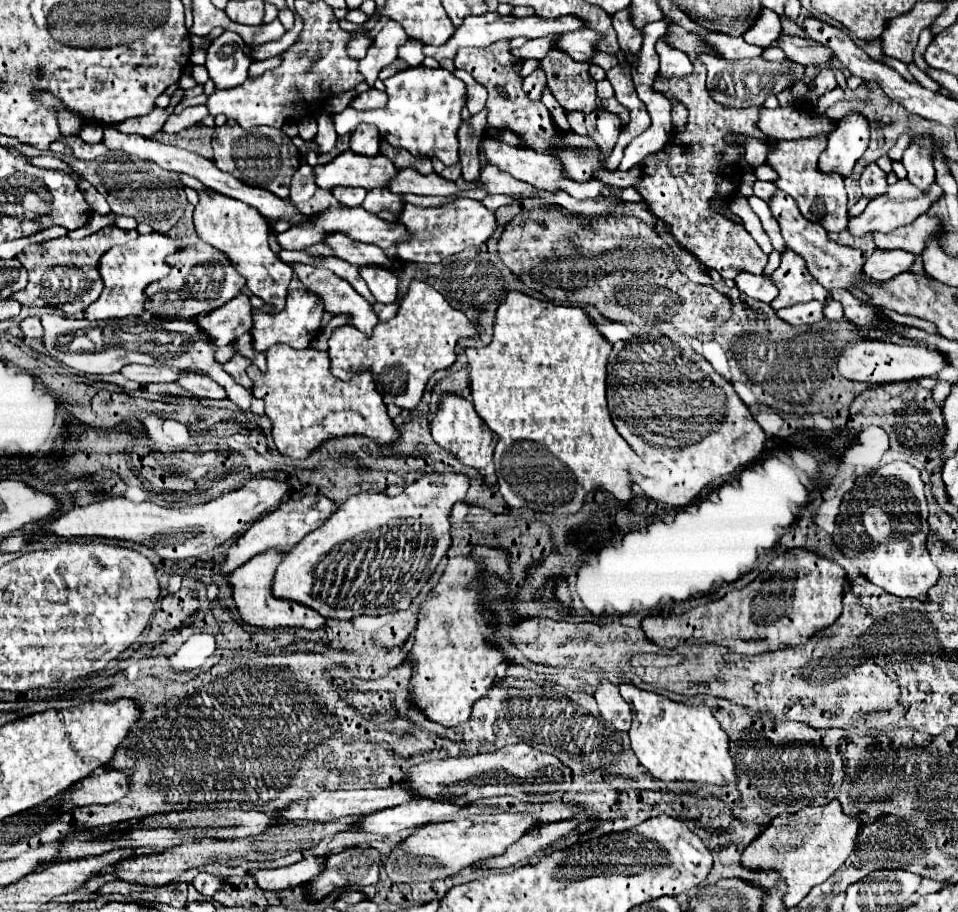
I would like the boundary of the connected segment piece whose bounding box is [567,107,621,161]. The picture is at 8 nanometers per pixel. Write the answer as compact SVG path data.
M597 109L589 115L585 113L579 113L579 111L573 111L573 113L567 113L567 119L569 119L569 125L571 125L571 131L573 133L579 133L579 135L589 135L595 145L599 147L599 161L605 161L615 143L617 143L617 137L619 137L619 131L621 131L621 125L619 125L619 117L615 117L613 113L605 111L605 109Z

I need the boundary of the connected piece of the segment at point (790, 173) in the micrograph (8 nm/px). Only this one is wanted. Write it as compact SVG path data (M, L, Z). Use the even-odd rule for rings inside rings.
M817 137L817 139L799 139L799 141L779 141L777 149L773 153L769 153L767 157L767 165L771 165L777 173L777 187L785 193L789 193L797 205L799 211L803 213L805 219L819 223L825 231L833 231L833 233L841 233L843 229L847 229L847 193L845 193L845 185L843 185L843 177L841 175L825 175L817 169L817 159L819 155L825 151L827 139L825 137Z

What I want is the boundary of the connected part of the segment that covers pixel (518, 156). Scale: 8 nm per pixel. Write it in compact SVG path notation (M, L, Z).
M485 137L483 143L485 143L485 153L487 153L489 163L497 165L501 171L509 173L511 177L533 185L535 189L549 191L549 193L557 193L559 189L563 189L565 193L571 193L571 197L575 197L575 199L579 199L579 201L597 197L599 191L603 188L608 188L617 195L622 192L621 188L611 187L606 183L601 183L599 180L577 183L577 181L569 179L569 177L563 173L563 163L561 163L557 157L553 157L553 155L543 155L543 153L537 153L537 151L531 151L531 149L517 149L517 147L511 147L511 145L507 145L507 143L497 143L497 141L493 141L491 137Z

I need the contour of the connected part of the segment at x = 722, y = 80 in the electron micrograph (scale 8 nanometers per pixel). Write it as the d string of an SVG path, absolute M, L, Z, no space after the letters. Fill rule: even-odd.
M703 55L701 61L707 65L707 71L709 71L707 89L709 89L711 97L725 107L763 105L763 101L769 95L777 95L795 83L793 73L791 73L791 61L775 63L775 61L765 61L763 57L729 61L729 59L719 59L719 57L711 57L711 55Z

